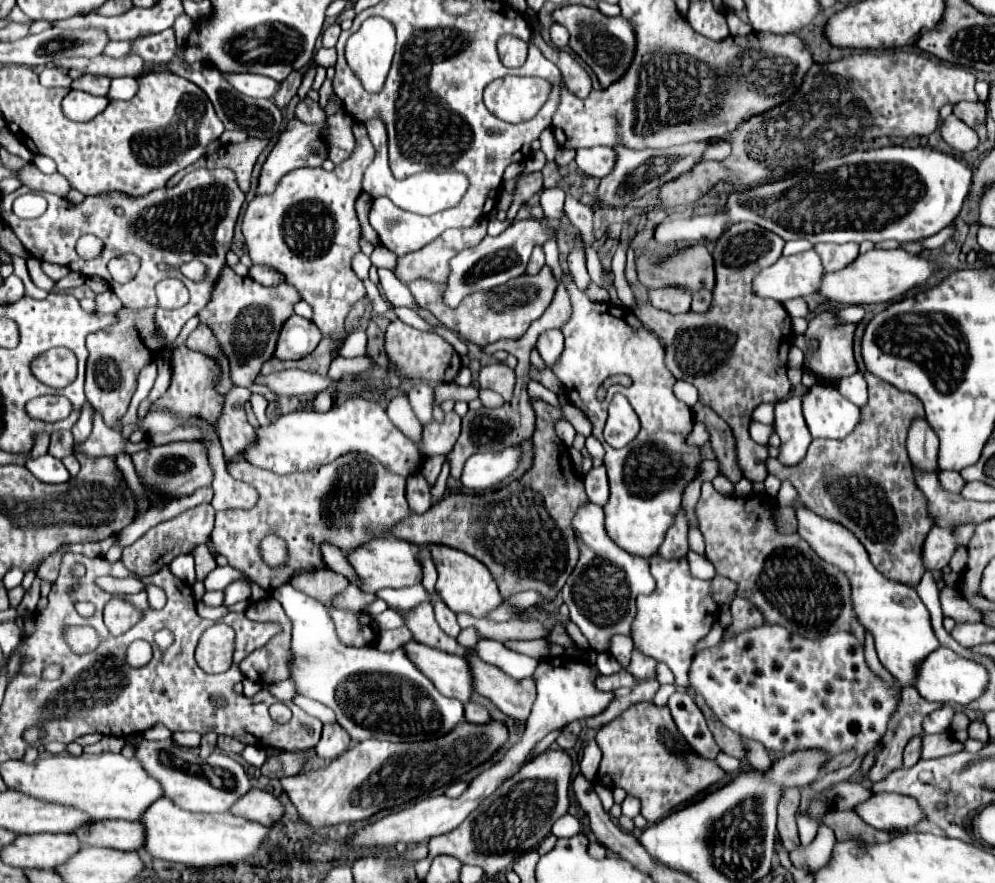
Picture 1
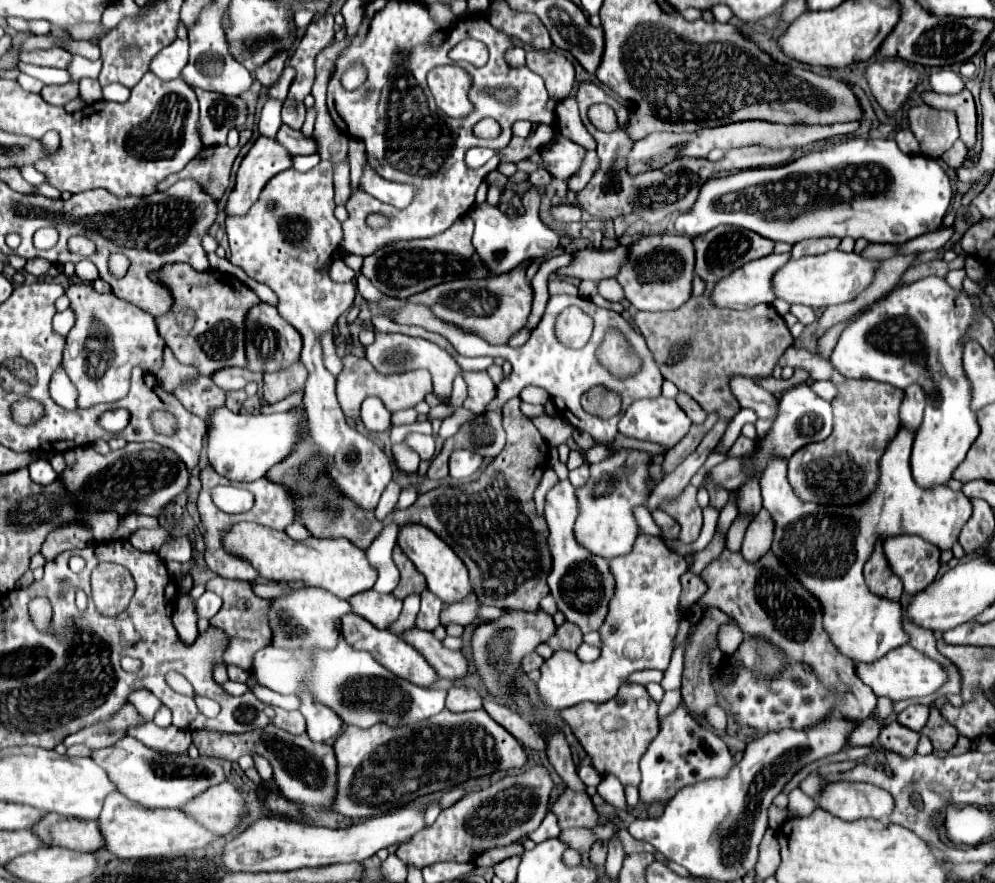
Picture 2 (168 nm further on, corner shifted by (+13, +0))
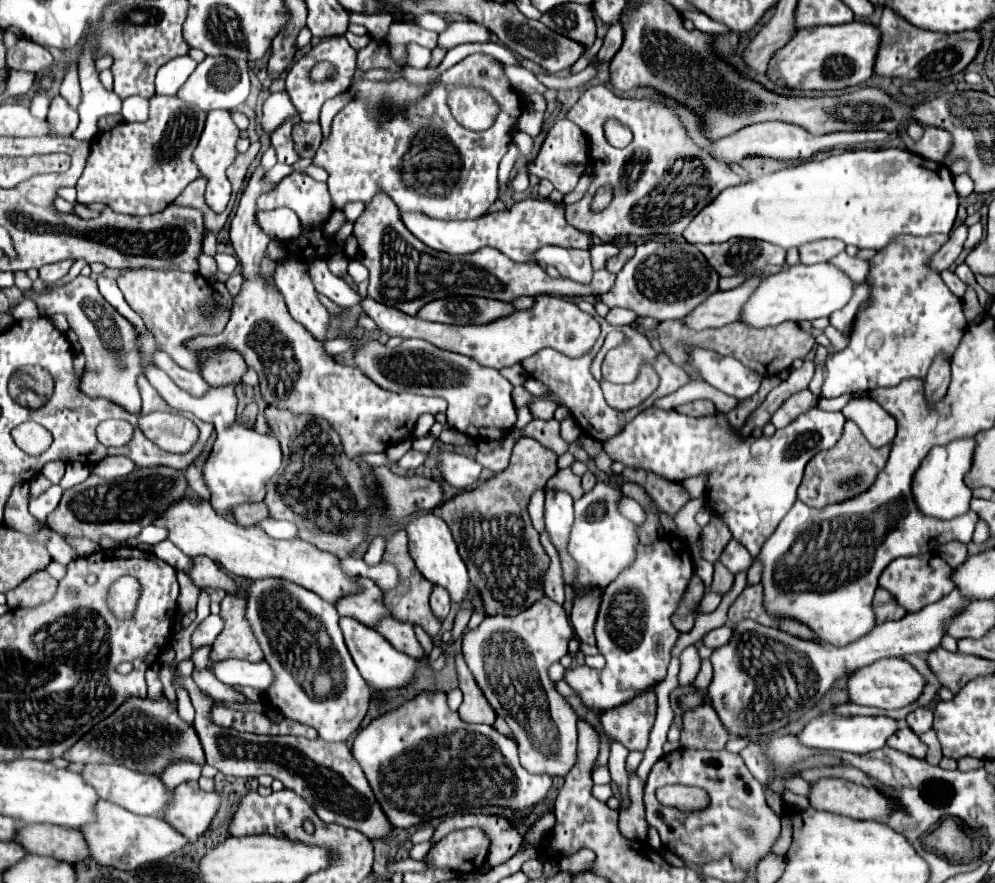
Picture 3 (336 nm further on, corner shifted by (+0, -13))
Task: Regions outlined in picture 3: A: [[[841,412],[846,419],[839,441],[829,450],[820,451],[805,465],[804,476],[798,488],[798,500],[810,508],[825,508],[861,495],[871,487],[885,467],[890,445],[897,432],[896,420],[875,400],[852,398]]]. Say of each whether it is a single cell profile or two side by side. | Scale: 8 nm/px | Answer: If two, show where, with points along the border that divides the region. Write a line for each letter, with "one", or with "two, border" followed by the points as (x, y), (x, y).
A: two, border (846, 421), (851, 420), (874, 447), (889, 445)

